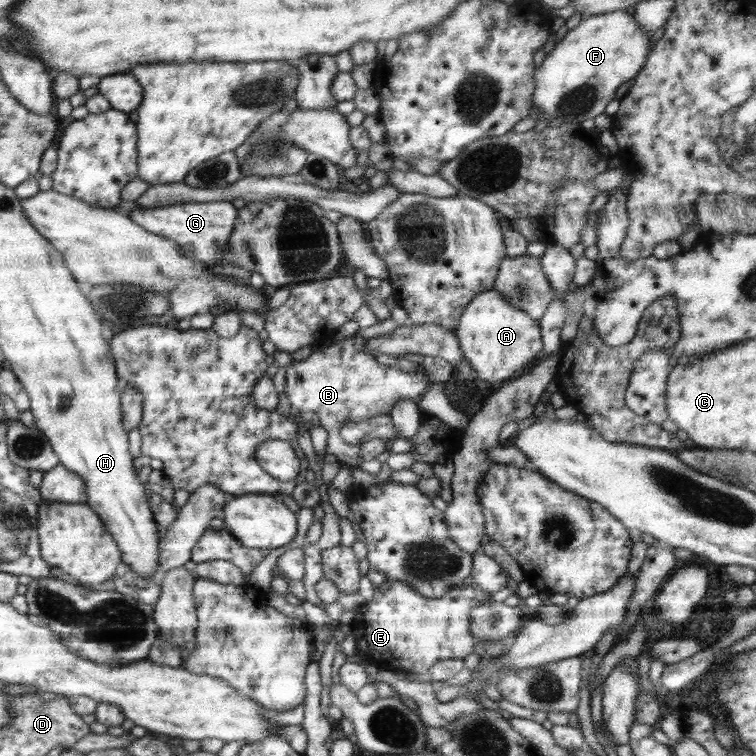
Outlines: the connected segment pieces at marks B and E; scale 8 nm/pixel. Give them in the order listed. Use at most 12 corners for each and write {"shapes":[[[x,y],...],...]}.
{"shapes":[[[362,333],[286,368],[294,412],[316,413],[325,454],[360,466],[390,445],[340,428],[418,405],[424,371],[381,365]],[[404,581],[374,587],[347,630],[359,653],[391,672],[506,641],[476,641],[470,611],[492,601],[454,586],[428,598]]]}

